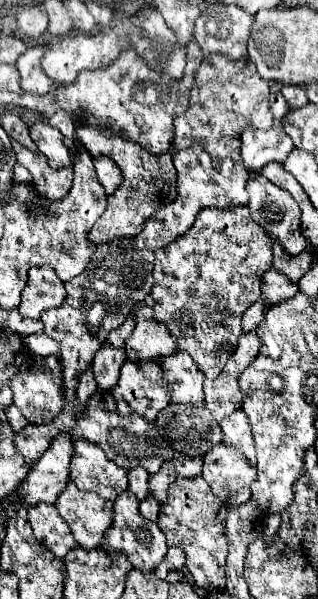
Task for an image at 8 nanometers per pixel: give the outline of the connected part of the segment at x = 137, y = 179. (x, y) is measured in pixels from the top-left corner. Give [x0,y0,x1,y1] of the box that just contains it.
[75,125,177,245]

